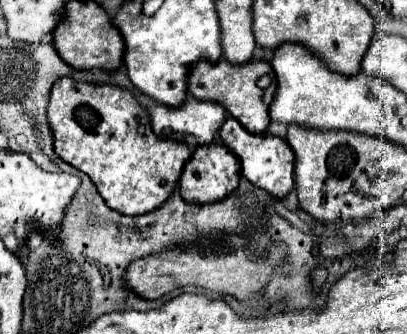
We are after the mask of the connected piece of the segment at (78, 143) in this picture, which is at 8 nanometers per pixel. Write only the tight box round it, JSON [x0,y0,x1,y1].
[48,78,192,216]

